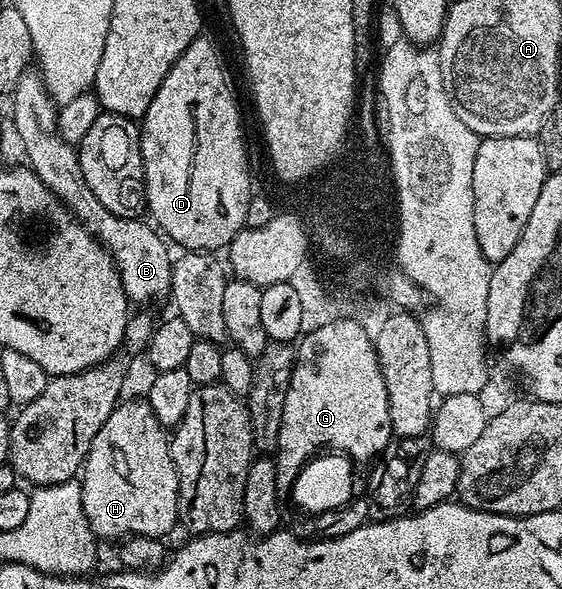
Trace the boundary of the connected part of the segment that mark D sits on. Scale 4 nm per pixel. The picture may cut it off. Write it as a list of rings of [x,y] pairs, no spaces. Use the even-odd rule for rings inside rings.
[[[207,35],[195,37],[190,43],[190,47],[186,47],[186,51],[182,51],[182,55],[174,63],[174,67],[170,67],[166,79],[162,79],[162,87],[158,87],[158,95],[154,95],[150,107],[144,112],[142,118],[140,146],[142,147],[144,182],[148,196],[146,209],[149,214],[152,212],[153,218],[151,217],[151,220],[155,222],[159,232],[169,242],[175,243],[177,241],[181,245],[180,249],[184,251],[220,251],[240,234],[241,229],[245,228],[246,211],[250,199],[254,196],[254,189],[252,189],[252,177],[248,174],[248,149],[244,146],[244,125],[240,122],[240,105],[236,102],[235,91],[232,90],[232,73],[228,70],[228,65],[224,62],[219,47]]]

